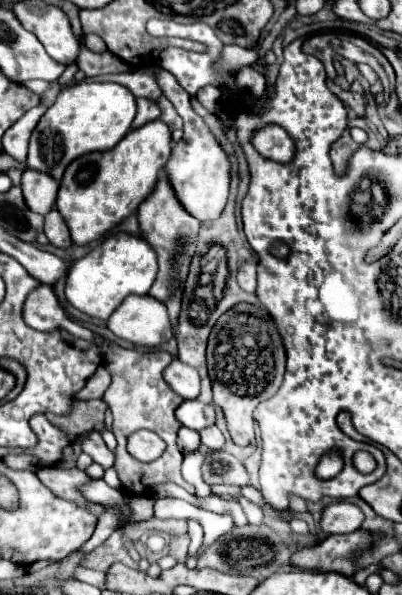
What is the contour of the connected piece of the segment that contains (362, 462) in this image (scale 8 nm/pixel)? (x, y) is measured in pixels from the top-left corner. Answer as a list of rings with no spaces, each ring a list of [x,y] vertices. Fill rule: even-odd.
[[[356,452],[354,456],[354,466],[362,472],[362,474],[370,474],[376,468],[374,458],[368,452]]]

